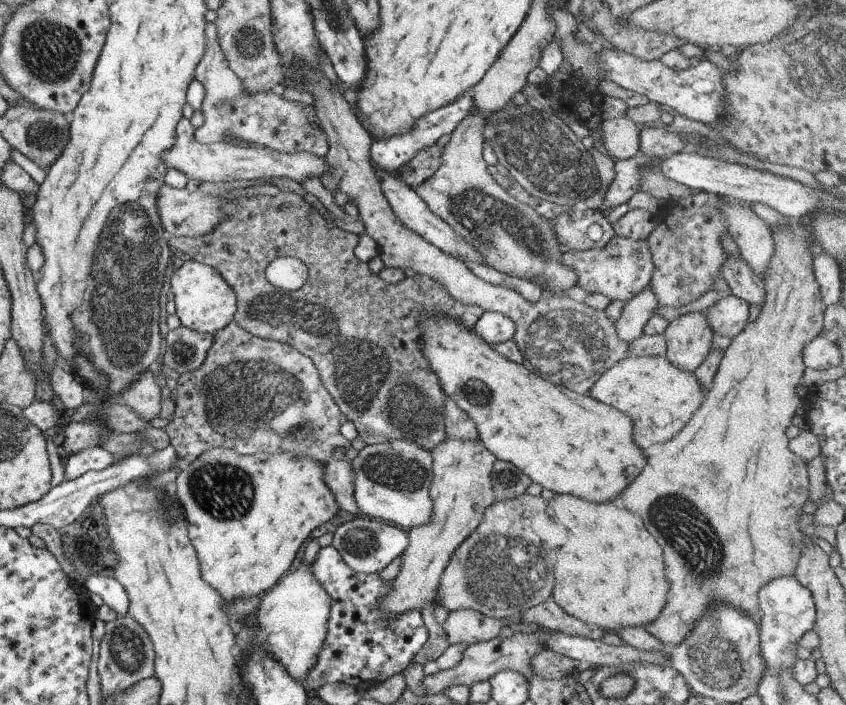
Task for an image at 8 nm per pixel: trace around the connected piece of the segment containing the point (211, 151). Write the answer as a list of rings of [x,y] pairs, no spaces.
[[[181,117],[175,127],[173,146],[165,149],[160,158],[167,169],[175,169],[183,173],[188,179],[207,182],[233,182],[233,180],[259,180],[261,178],[279,178],[286,176],[295,182],[300,182],[309,177],[320,178],[320,174],[328,171],[323,159],[312,154],[299,151],[296,153],[280,153],[263,145],[245,146],[231,145],[218,142],[201,144],[197,142],[189,123],[189,119]]]

